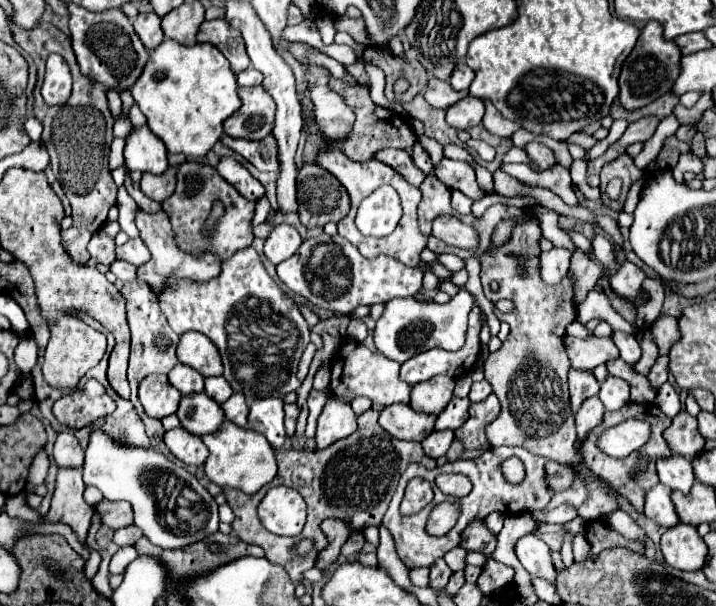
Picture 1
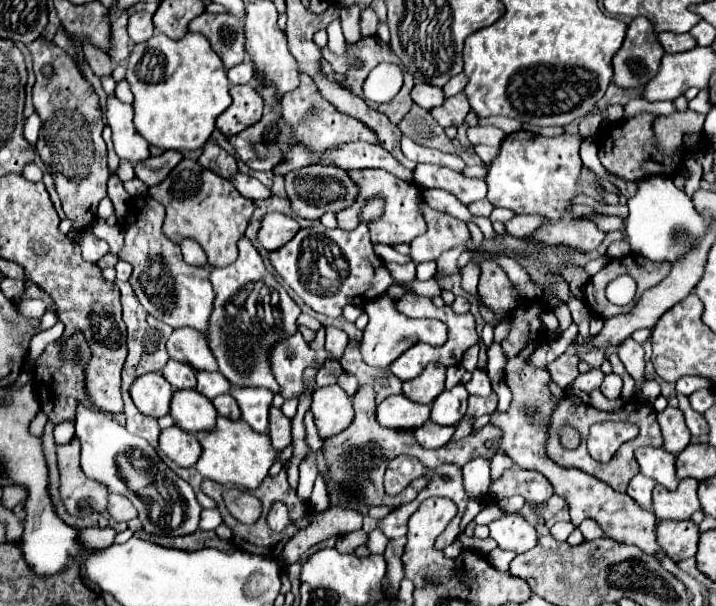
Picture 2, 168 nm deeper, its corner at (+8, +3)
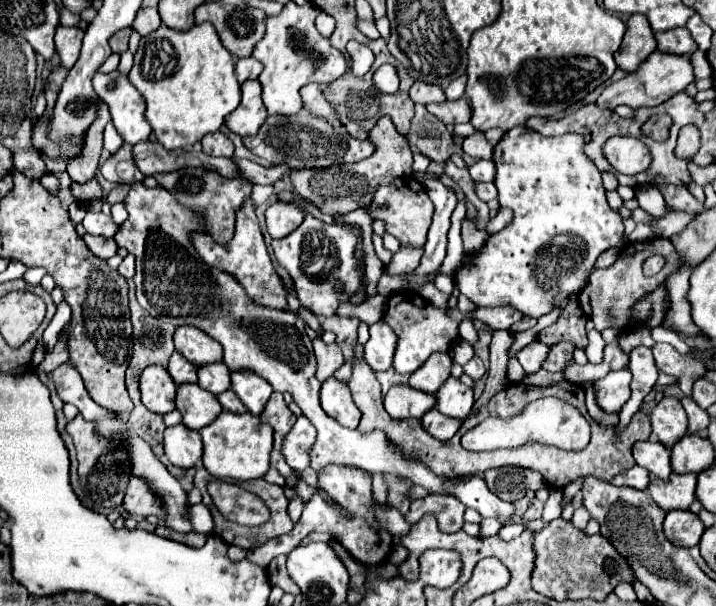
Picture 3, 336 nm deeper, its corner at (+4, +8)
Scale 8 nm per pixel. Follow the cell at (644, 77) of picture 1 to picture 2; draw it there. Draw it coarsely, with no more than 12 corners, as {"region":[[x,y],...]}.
{"region":[[648,18],[630,22],[614,56],[622,88],[644,86],[660,68]]}

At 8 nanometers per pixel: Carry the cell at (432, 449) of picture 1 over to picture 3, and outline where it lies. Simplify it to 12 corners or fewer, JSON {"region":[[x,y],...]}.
{"region":[[430,409],[422,427],[438,441],[450,441],[462,421]]}

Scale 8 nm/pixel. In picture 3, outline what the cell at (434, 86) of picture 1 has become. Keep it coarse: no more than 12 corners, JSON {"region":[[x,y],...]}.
{"region":[[416,81],[410,87],[414,103],[442,103],[446,99],[438,85]]}

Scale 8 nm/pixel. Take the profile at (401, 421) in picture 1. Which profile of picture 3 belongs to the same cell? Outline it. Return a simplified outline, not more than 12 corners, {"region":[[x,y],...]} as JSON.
{"region":[[390,387],[384,407],[392,419],[424,417],[434,395]]}

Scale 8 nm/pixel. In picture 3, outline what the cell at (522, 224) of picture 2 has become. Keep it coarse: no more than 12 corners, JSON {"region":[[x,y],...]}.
{"region":[[500,209],[490,219],[486,231],[490,235],[512,223],[512,211]]}

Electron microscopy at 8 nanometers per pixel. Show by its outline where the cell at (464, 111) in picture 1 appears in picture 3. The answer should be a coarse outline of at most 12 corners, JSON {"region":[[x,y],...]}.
{"region":[[468,101],[430,103],[426,109],[444,123],[468,123]]}

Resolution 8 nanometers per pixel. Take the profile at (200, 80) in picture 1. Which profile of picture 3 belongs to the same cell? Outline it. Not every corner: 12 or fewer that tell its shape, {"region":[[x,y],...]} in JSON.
{"region":[[210,23],[142,37],[128,79],[166,149],[240,103]]}

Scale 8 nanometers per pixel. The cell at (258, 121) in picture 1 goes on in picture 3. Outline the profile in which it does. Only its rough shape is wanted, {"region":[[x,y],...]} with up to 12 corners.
{"region":[[258,81],[242,83],[242,101],[226,127],[256,135],[268,113]]}

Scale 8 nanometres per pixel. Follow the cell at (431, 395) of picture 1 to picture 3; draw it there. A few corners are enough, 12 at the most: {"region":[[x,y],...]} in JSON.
{"region":[[434,353],[410,377],[410,387],[436,393],[450,377],[448,353]]}

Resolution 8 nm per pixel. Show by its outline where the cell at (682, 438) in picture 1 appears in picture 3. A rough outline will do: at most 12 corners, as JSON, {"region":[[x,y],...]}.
{"region":[[664,397],[650,413],[652,433],[672,447],[688,433],[684,407]]}

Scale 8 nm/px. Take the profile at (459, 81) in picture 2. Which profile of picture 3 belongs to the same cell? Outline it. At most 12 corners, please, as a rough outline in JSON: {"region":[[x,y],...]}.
{"region":[[460,75],[446,87],[448,99],[464,97],[466,75]]}

